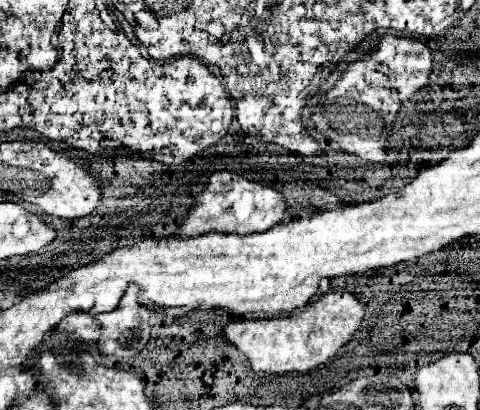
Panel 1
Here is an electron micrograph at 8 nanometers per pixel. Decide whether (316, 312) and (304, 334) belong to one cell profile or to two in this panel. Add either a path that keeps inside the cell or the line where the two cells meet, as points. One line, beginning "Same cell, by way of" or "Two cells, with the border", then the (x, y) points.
Same cell, by way of (306, 322)

